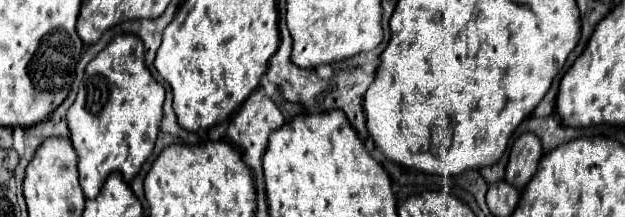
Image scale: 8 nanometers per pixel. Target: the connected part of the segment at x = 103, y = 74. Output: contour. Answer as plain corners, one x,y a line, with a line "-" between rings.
118,34
86,66
74,104
68,108
70,142
78,152
80,184
86,198
96,198
110,172
120,172
130,182
154,150
162,120
164,86
154,80
144,64
142,40
136,34

